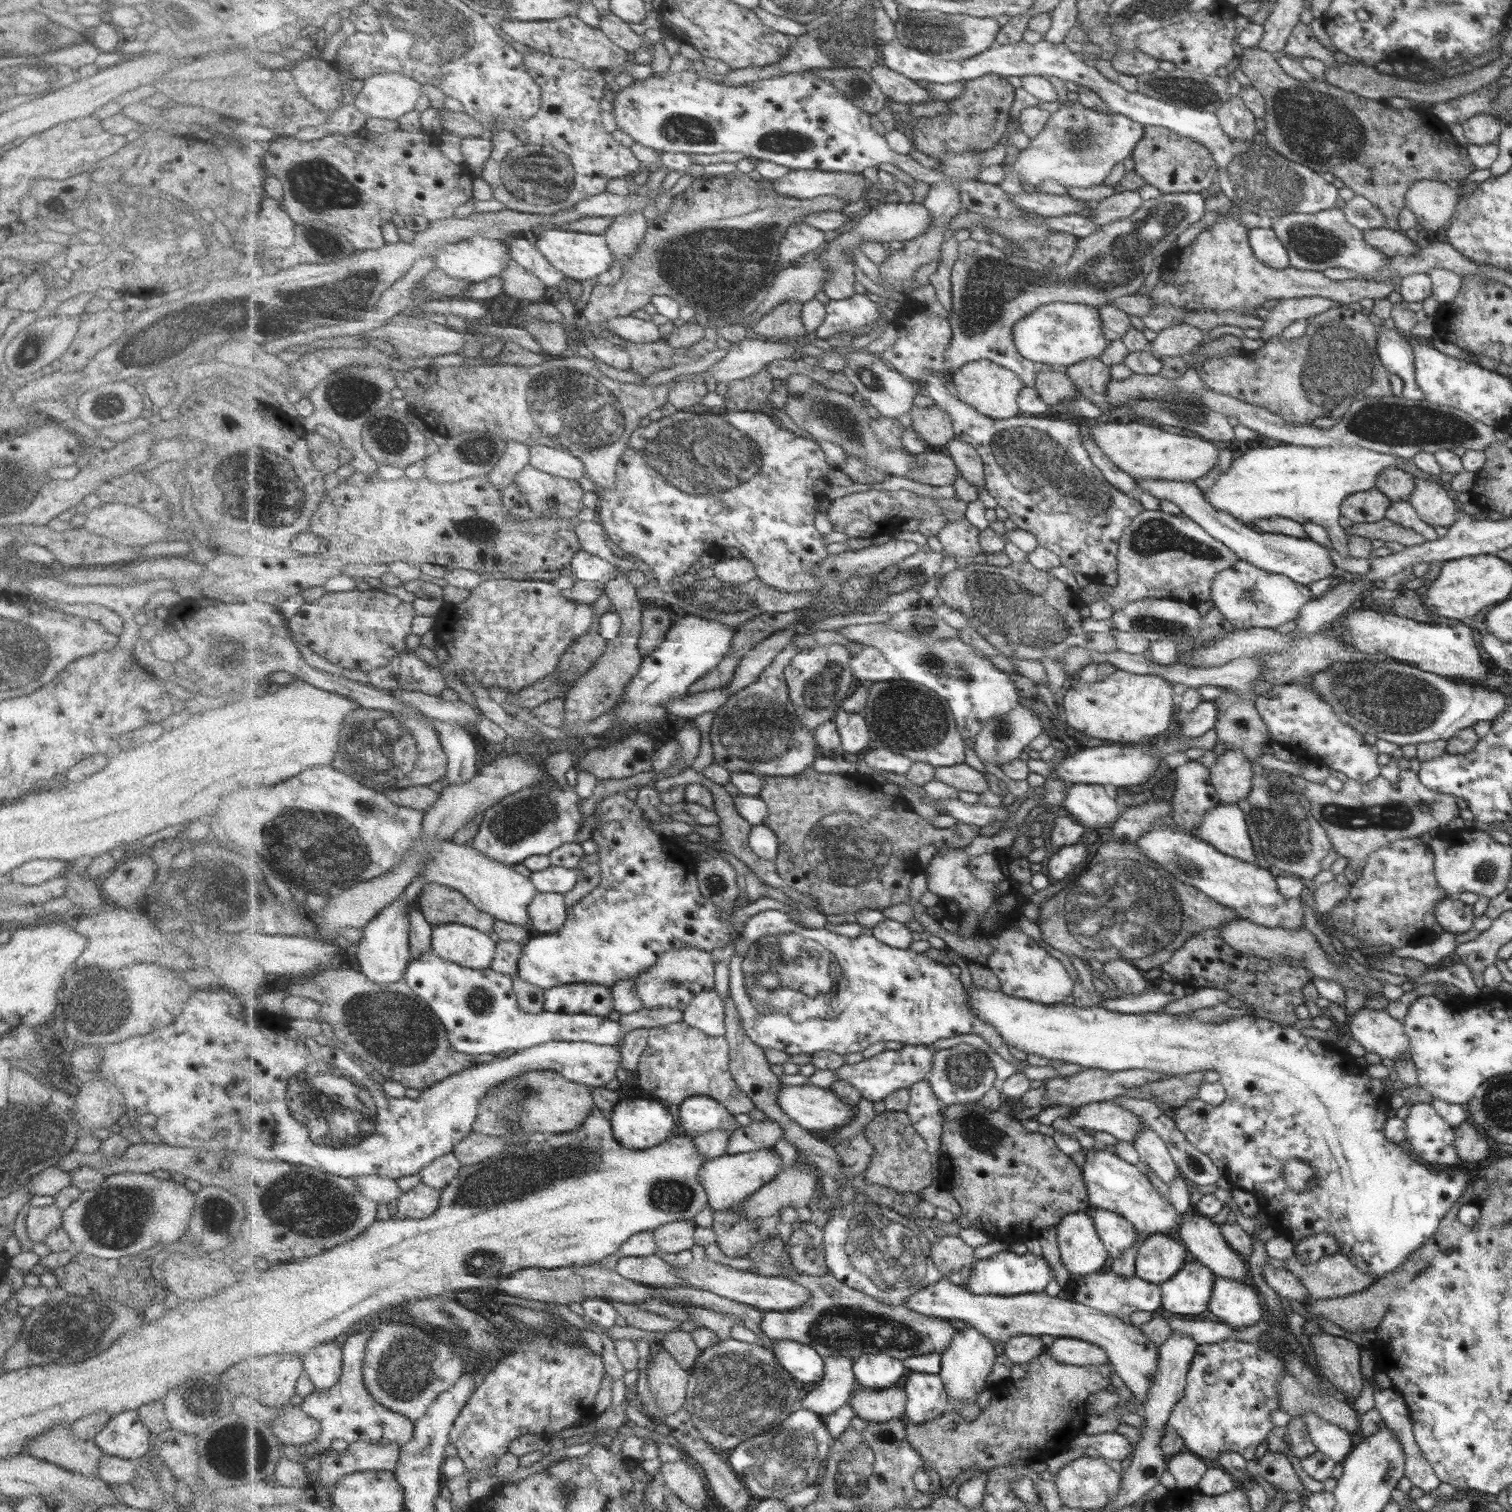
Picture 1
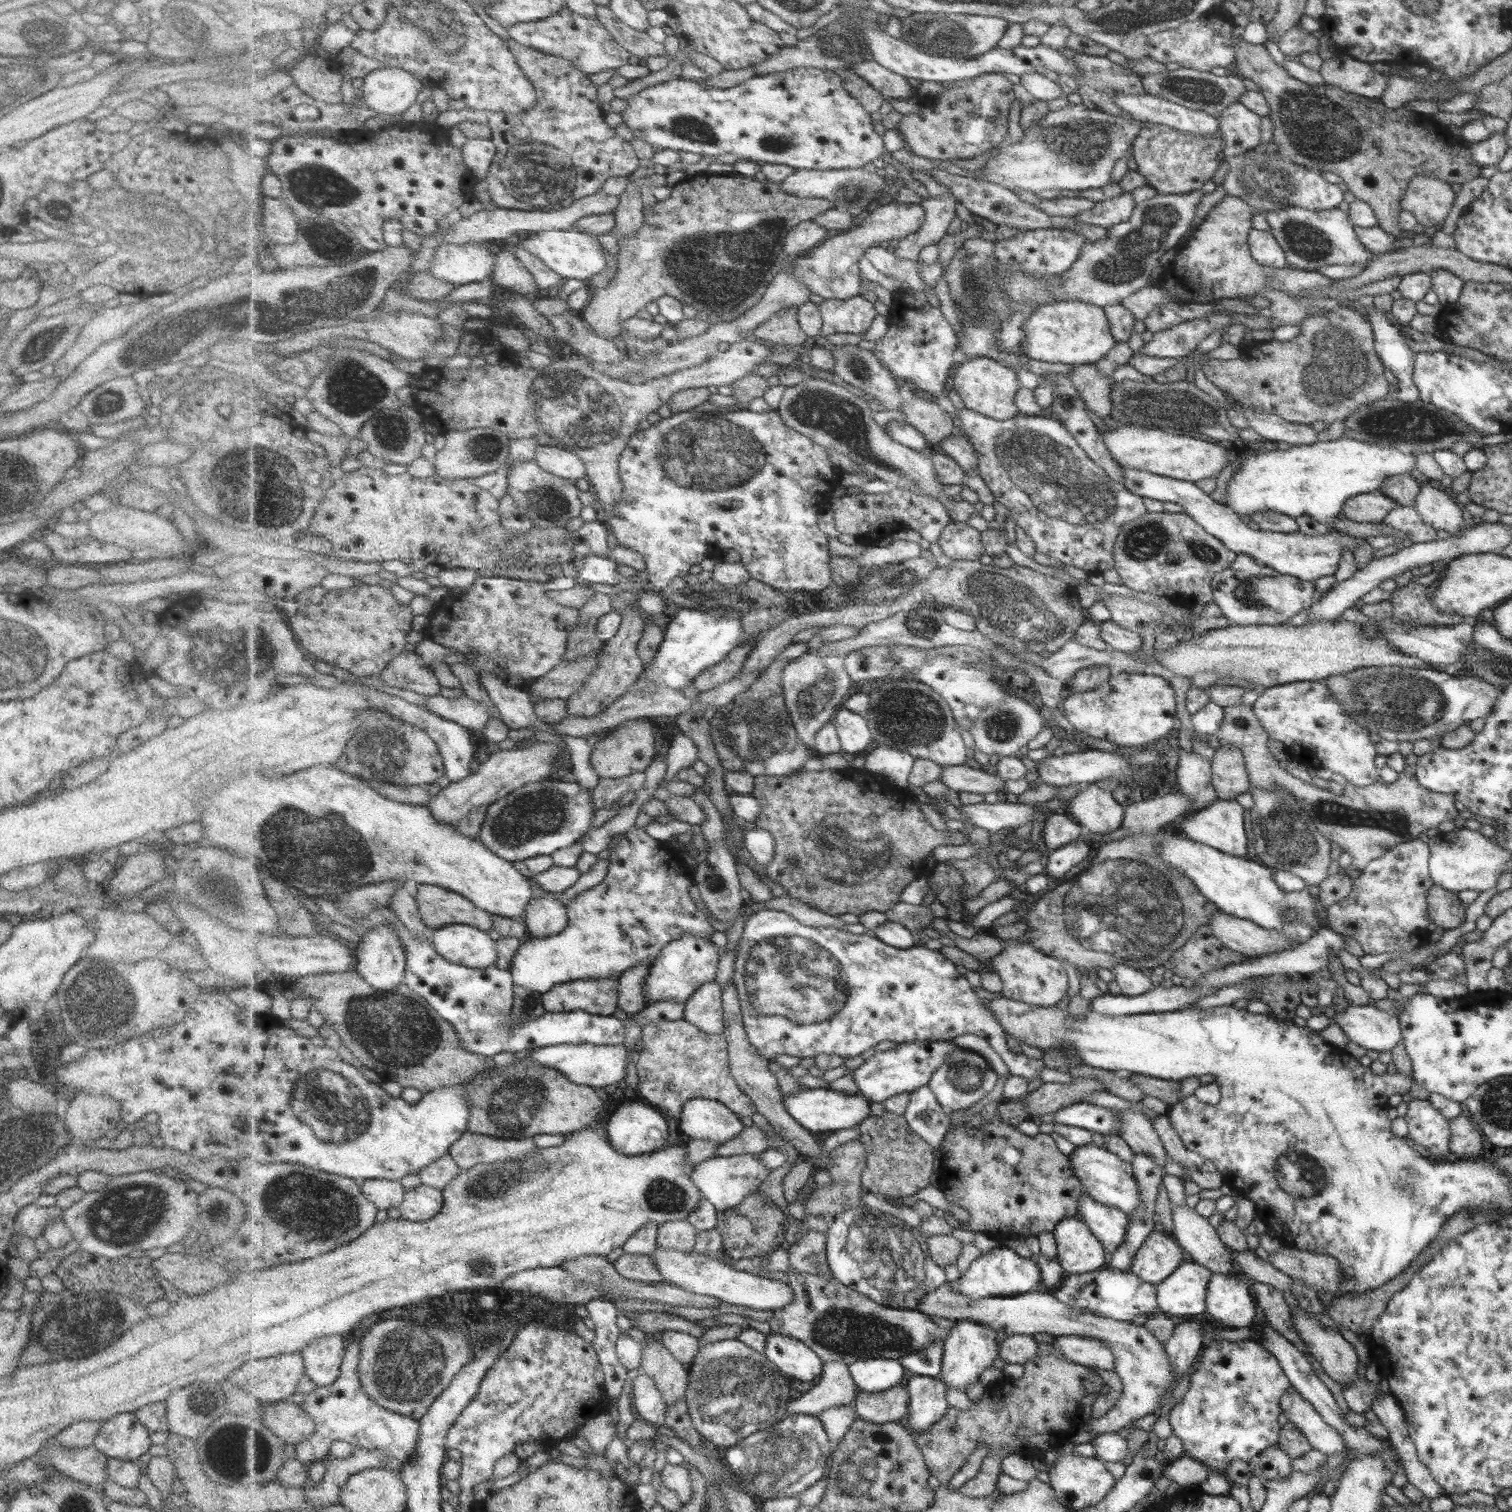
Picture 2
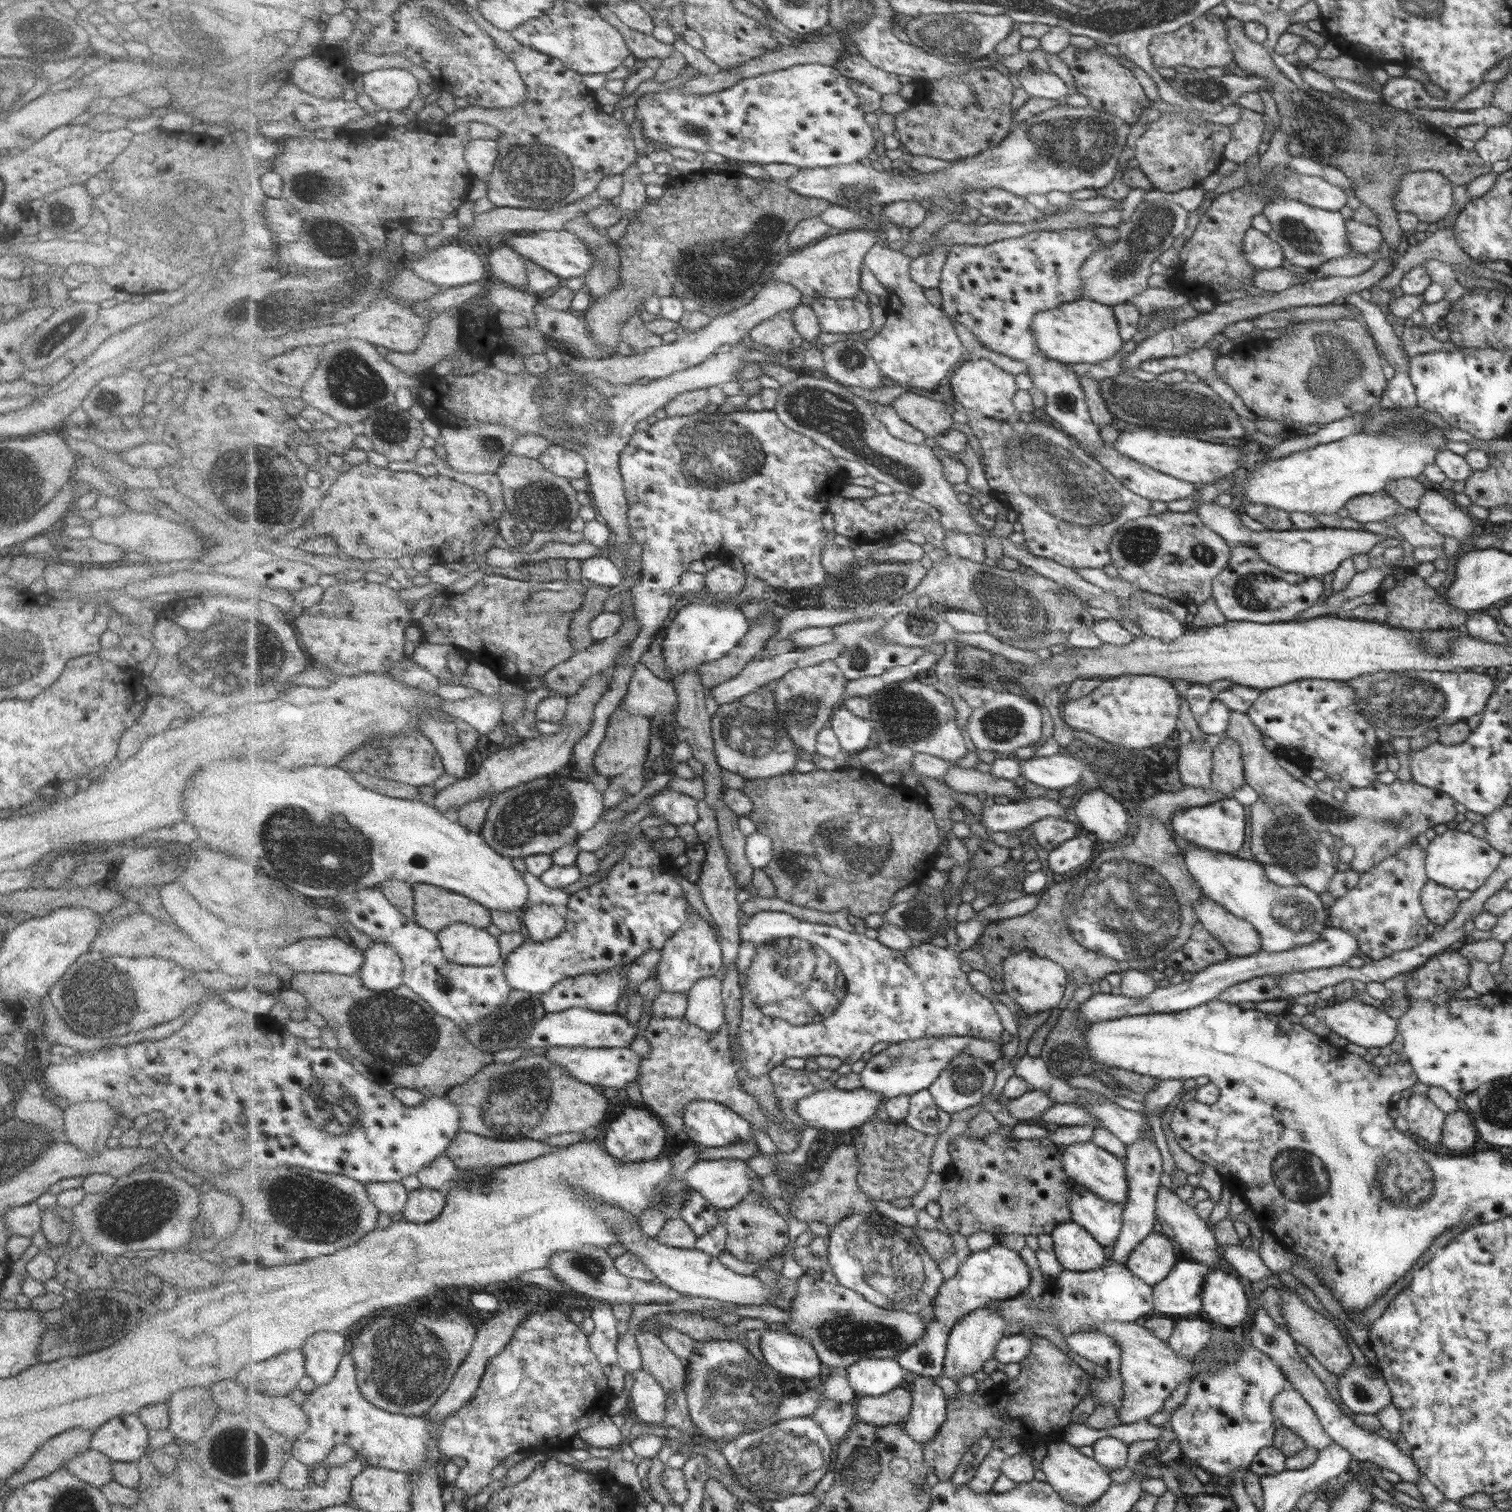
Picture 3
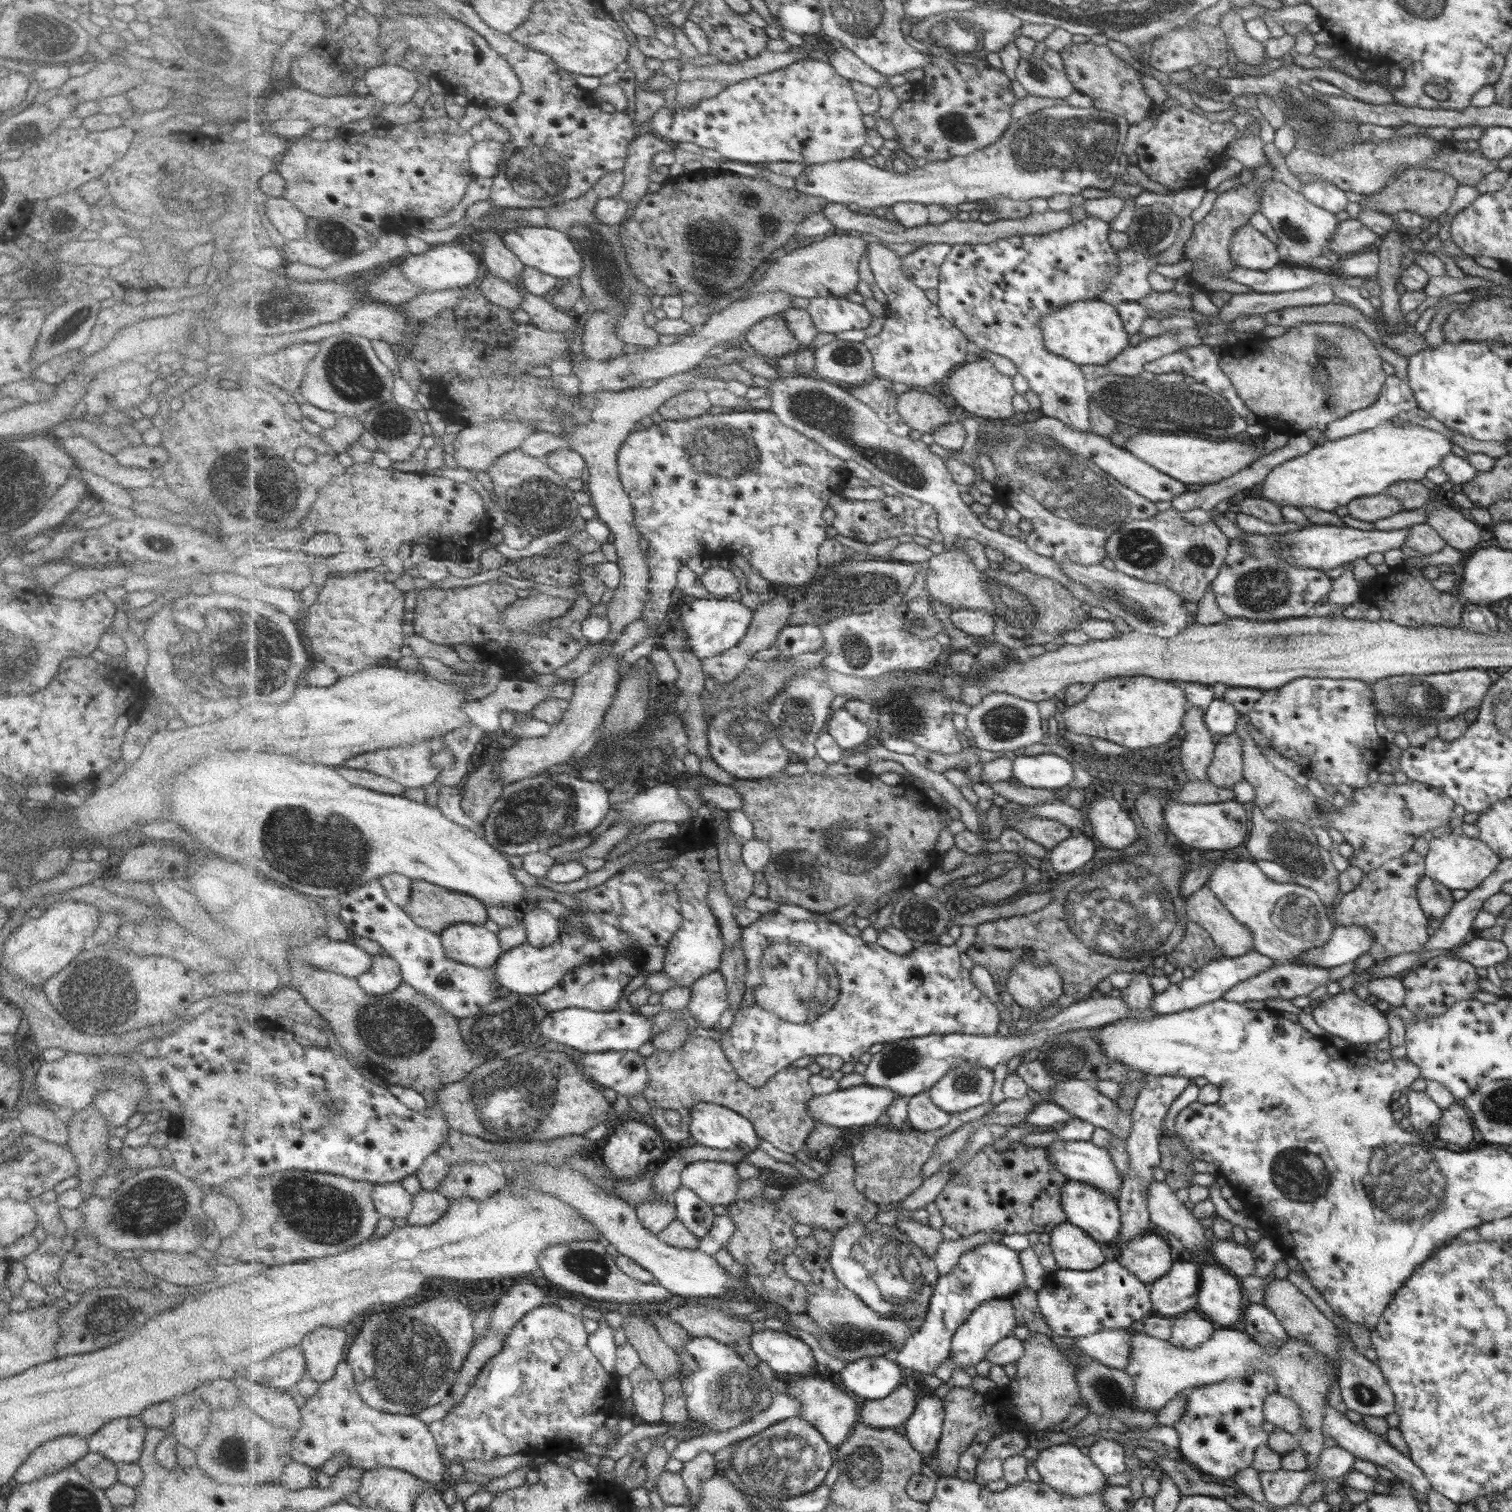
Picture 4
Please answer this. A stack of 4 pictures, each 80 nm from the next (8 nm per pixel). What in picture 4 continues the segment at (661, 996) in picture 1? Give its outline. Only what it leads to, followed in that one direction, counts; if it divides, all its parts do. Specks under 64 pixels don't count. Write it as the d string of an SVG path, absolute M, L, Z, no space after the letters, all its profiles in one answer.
M716 815L713 818L714 825L707 831L693 825L689 832L672 839L680 852L671 858L669 864L682 875L683 880L676 887L679 887L679 897L682 898L685 924L670 943L664 972L676 981L678 987L692 987L704 975L720 971L723 966L723 954L727 949L719 918L709 899L714 885L712 877L718 875L718 871L722 869L719 826L716 824Z

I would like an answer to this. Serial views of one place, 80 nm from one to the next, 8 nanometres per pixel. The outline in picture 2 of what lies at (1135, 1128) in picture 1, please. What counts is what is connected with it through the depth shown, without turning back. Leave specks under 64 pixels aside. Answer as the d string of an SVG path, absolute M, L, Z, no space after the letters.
M1083 1100L1059 1108L1054 1114L1053 1122L1101 1134L1119 1135L1119 1118L1115 1115L1115 1111L1088 1104Z

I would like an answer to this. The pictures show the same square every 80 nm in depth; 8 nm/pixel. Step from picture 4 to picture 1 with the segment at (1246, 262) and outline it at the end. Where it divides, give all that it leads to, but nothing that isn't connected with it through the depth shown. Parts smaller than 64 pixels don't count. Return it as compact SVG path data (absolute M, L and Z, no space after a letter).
M1269 225L1250 230L1250 244L1256 259L1266 267L1276 270L1290 267L1288 252Z

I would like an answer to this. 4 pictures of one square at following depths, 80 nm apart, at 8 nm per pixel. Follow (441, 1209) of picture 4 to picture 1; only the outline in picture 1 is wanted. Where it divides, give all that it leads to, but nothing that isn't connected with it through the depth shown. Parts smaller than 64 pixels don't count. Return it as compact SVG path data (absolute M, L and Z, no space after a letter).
M422 1182L399 1199L398 1214L394 1218L430 1219L442 1207L443 1191Z

